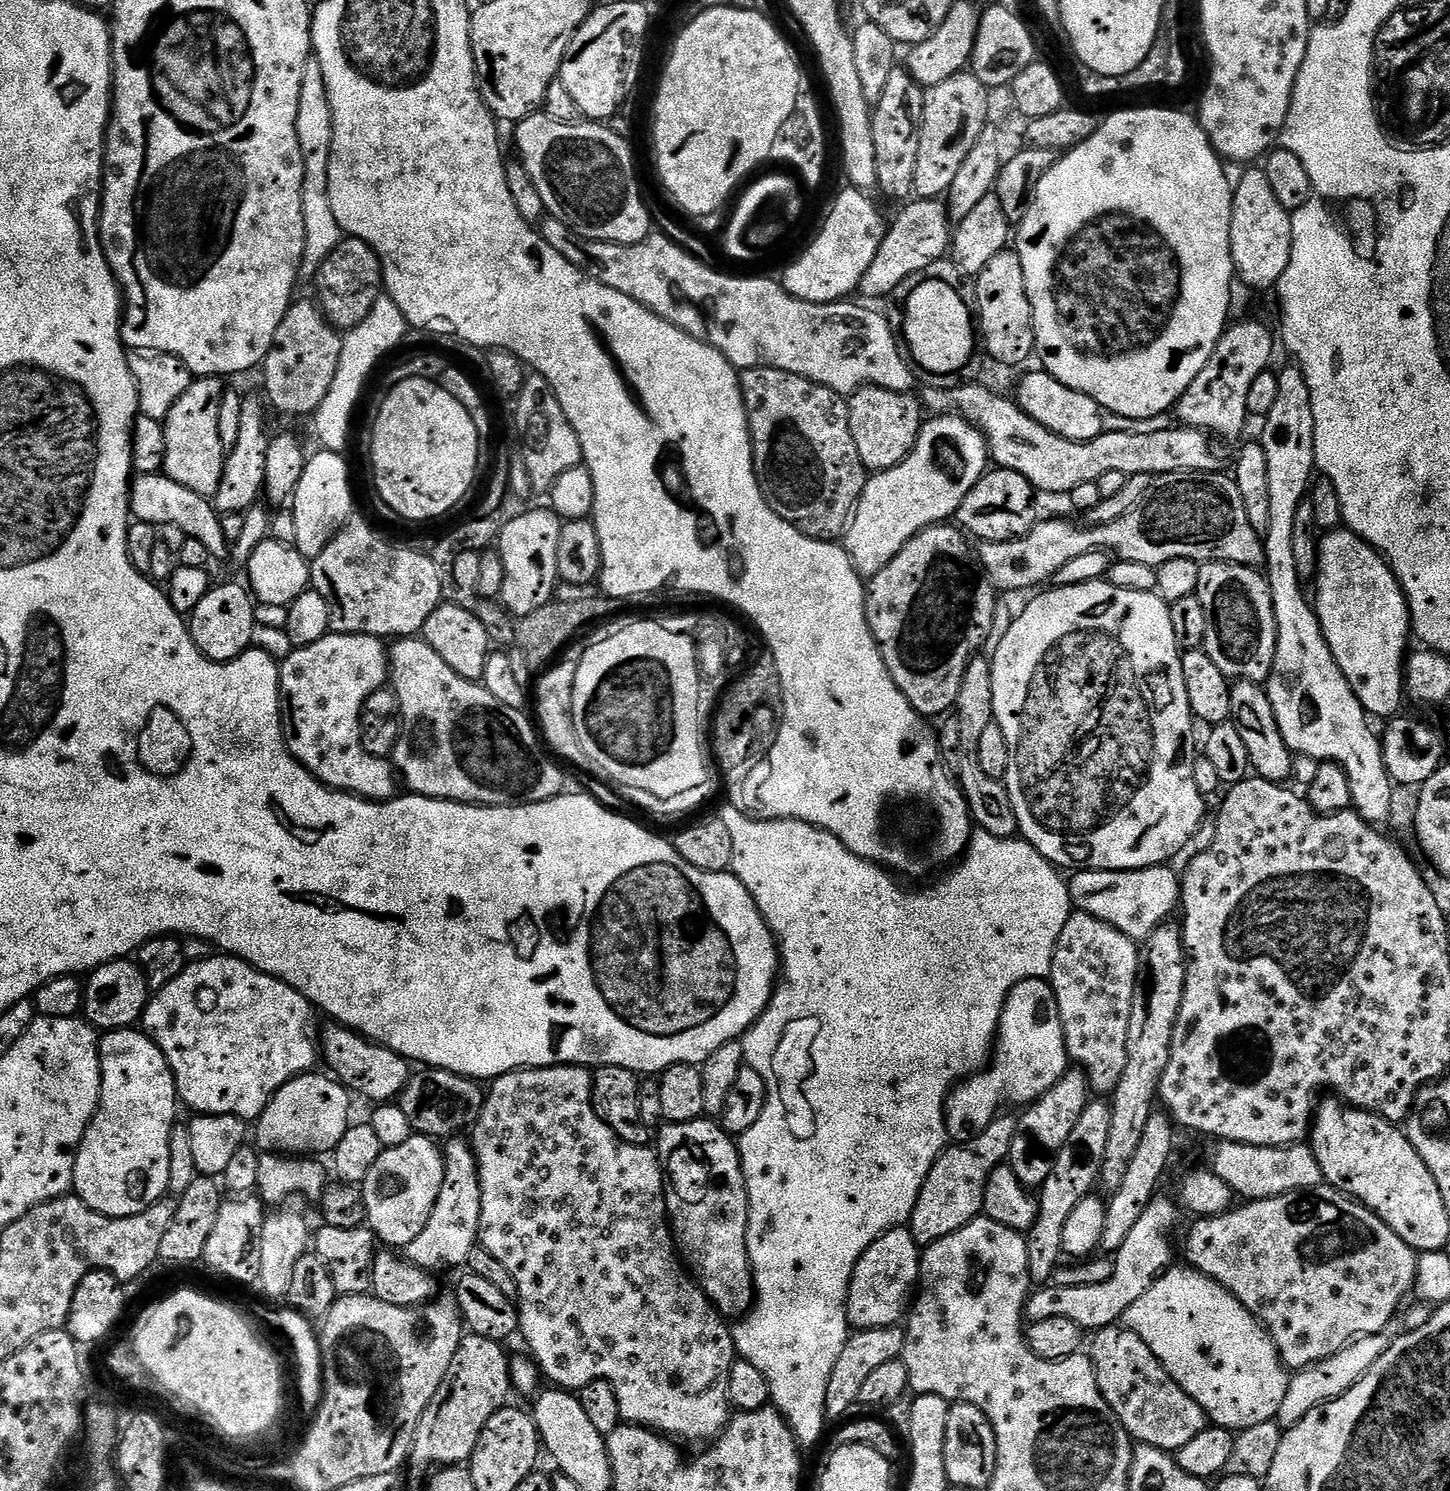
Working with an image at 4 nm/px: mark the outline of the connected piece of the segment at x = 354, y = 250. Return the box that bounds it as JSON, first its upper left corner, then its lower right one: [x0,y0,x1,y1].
[315,237,384,332]

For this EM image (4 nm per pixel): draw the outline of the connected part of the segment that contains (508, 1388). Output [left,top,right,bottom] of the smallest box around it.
[410,1334,513,1473]

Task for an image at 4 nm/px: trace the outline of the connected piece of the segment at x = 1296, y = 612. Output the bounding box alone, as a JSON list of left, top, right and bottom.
[1258,366,1394,826]

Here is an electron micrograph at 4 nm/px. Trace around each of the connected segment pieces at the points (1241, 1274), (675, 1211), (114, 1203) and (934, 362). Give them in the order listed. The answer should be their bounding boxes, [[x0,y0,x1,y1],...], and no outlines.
[[1184,1186,1418,1370],[658,1118,756,1318],[72,1027,177,1218],[902,279,978,376]]

